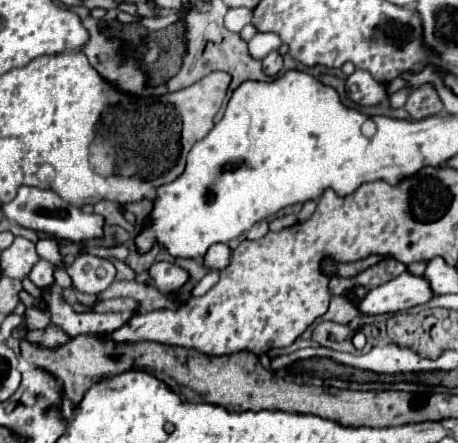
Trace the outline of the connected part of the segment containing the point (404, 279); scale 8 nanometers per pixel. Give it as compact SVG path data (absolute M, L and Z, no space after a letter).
M409 272L399 274L387 284L369 288L363 298L357 298L353 292L343 294L361 314L387 314L401 312L411 306L419 306L431 300L433 292L429 290L429 282L423 276L411 276Z

